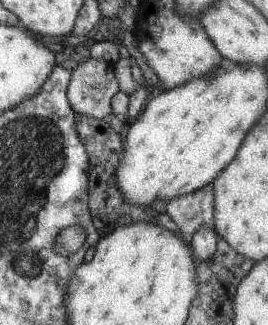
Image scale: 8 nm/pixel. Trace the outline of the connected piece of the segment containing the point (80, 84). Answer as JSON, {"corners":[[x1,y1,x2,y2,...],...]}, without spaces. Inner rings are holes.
{"corners":[[88,58,87,61,70,71,70,80,66,85,66,98,76,115,92,118,105,118,110,114,109,99,118,91,118,81,114,76,114,64]]}

